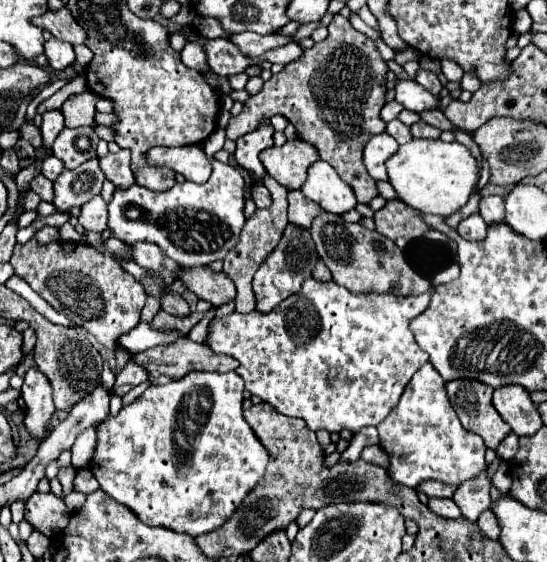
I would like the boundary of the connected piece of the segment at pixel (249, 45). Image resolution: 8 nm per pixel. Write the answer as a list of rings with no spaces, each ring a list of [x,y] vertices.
[[[239,32],[239,34],[231,34],[229,40],[239,46],[239,50],[245,56],[257,58],[267,50],[273,50],[277,46],[291,42],[291,36],[261,36],[261,34],[255,34],[255,32]]]

